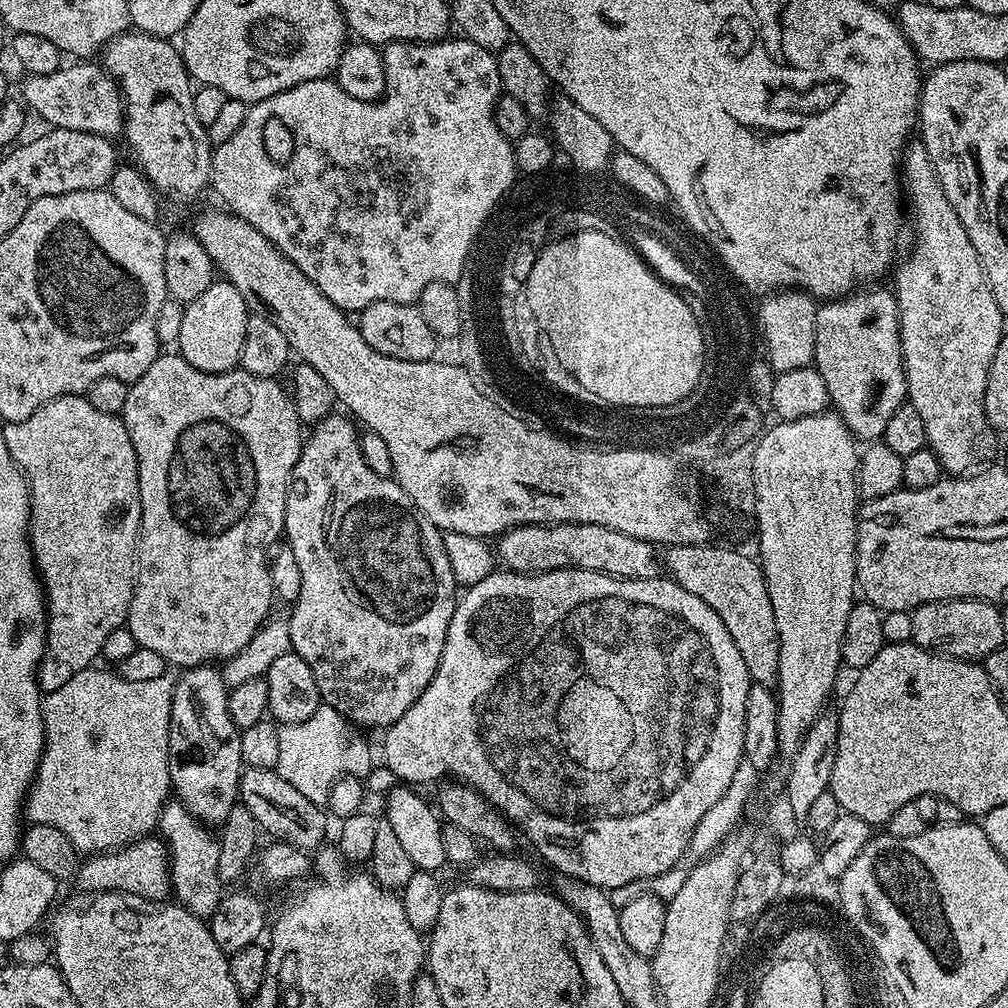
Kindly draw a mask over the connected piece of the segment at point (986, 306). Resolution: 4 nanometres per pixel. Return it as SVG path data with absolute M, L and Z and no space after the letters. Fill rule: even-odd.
M912 142L905 147L902 153L902 184L906 189L907 207L908 204L912 207L910 228L912 224L913 230L916 231L916 237L912 240L912 253L904 261L901 259L894 268L894 273L896 272L894 291L896 293L896 305L900 311L900 352L904 356L904 373L908 383L907 399L918 410L918 414L922 414L922 422L926 426L926 438L928 439L927 447L931 448L938 458L941 469L948 474L968 474L988 462L983 462L983 460L990 459L996 452L995 438L997 439L997 437L986 418L984 395L986 394L986 378L990 374L990 362L994 362L994 350L998 350L998 342L1006 334L1006 328L1004 328L1006 314L1000 309L998 302L994 302L994 294L990 290L982 266L978 262L978 250L974 250L974 246L970 242L970 234L966 234L966 226L962 226L958 214L954 214L954 206L950 206L950 202L942 190L940 179L936 177L936 172L932 168L932 159L928 157L928 151L924 149L923 143Z

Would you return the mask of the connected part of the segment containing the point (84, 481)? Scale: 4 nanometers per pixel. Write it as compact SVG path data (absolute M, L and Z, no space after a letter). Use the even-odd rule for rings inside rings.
M83 395L59 396L34 410L30 418L13 424L5 423L2 435L6 438L6 450L10 450L10 458L18 465L28 481L30 496L30 518L28 519L28 535L32 542L32 556L36 560L36 571L46 593L48 605L48 643L44 656L36 670L36 681L40 684L41 693L47 694L58 690L58 686L66 686L74 674L93 667L101 659L102 642L106 642L114 630L125 627L132 601L132 588L136 585L136 565L138 563L138 545L140 542L140 487L138 486L138 458L134 454L134 446L130 442L130 434L126 430L120 416L102 414L102 410L94 410Z

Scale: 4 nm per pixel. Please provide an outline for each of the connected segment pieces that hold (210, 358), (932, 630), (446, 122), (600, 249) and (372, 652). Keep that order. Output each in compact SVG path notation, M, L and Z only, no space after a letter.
M223 278L213 280L203 294L194 298L194 302L184 305L182 334L178 341L179 355L190 362L190 366L203 372L233 371L240 362L249 315L242 294L238 294L232 284Z
M939 600L920 604L911 611L914 630L911 643L928 652L953 656L959 660L983 662L994 650L1005 647L1000 608L990 600Z
M465 38L452 39L435 40L432 44L410 44L407 40L393 40L392 43L383 45L382 55L384 58L384 69L386 70L386 90L378 100L362 102L358 98L350 98L350 94L346 94L346 90L339 88L335 79L332 78L302 82L290 90L279 92L270 98L260 100L257 104L251 105L245 111L248 113L245 114L244 121L221 144L219 141L215 145L212 154L210 184L213 189L216 187L217 194L224 199L223 207L231 212L232 215L242 218L247 224L254 226L254 230L258 230L258 234L266 237L279 252L286 254L286 258L290 258L290 262L294 262L294 266L298 266L298 270L302 270L302 274L306 274L306 278L310 278L310 282L314 282L314 286L318 286L318 290L322 290L322 294L326 294L326 298L330 298L330 302L334 302L334 306L338 306L346 314L359 314L364 311L366 306L378 302L378 296L380 296L380 270L394 270L394 260L454 260L454 258L462 258L466 247L468 247L469 237L472 237L473 232L476 231L480 220L484 219L485 212L488 212L488 208L491 207L493 201L502 198L512 188L512 179L518 176L513 141L508 140L502 134L502 130L498 130L498 126L494 126L494 106L496 105L496 99L502 94L496 57L491 51L475 45L470 40Z
M582 232L567 240L557 240L549 243L540 252L532 264L532 273L529 277L532 280L532 308L536 308L536 312L540 312L540 320L548 324L548 332L552 332L552 340L556 340L556 352L560 352L560 360L564 360L564 364L568 364L568 368L572 368L572 372L576 372L576 376L580 376L580 380L584 380L584 384L592 388L592 392L600 392L600 396L608 396L608 406L657 408L685 400L694 390L699 375L702 374L705 329L697 319L693 305L677 289L669 287L664 280L660 279L627 243L598 232Z
M328 415L309 431L312 432L309 436L307 433L288 483L282 536L286 547L294 550L294 558L302 573L302 594L298 594L296 603L291 605L292 616L287 617L290 642L292 651L300 655L306 666L310 666L310 674L314 674L314 682L318 682L323 703L338 710L338 714L342 714L345 720L361 729L386 730L394 722L398 722L398 718L402 718L402 714L406 714L406 710L410 710L414 702L418 702L418 698L424 693L426 686L430 686L438 670L442 650L446 646L446 634L450 630L450 618L456 609L458 585L446 558L446 546L440 529L434 526L434 522L430 522L430 518L426 518L426 514L422 514L422 510L418 510L418 506L414 506L406 490L402 490L402 486L397 484L392 476L379 476L374 474L374 470L370 470L370 466L366 466L360 449L360 432L357 425L347 415L336 415Z

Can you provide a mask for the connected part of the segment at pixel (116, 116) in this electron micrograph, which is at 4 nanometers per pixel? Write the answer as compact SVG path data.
M72 62L69 68L68 65L61 66L54 74L28 76L24 84L23 103L52 128L119 137L124 130L124 101L120 89L99 63L92 63L96 62Z

